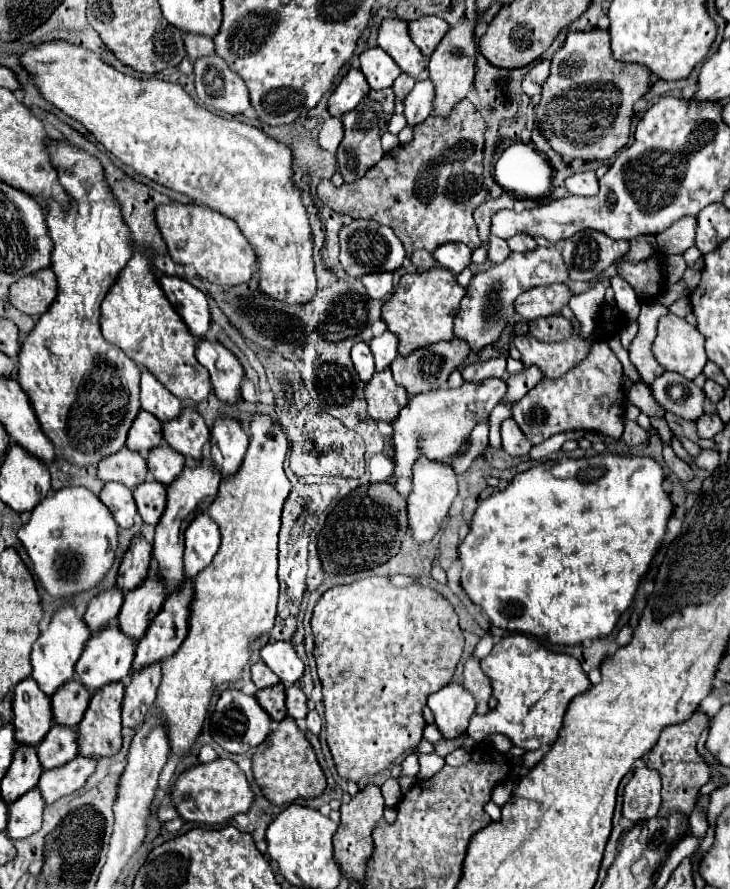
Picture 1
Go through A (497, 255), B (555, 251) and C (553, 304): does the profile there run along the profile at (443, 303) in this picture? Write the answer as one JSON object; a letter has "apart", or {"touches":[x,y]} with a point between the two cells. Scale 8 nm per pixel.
{"A":"apart","B":{"touches":[457,314]},"C":"apart"}

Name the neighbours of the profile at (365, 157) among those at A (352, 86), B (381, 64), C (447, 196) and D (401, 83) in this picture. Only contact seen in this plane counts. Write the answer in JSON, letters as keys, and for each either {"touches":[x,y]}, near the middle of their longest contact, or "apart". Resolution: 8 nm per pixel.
{"A":{"touches":[357,104]},"B":{"touches":[381,89]},"C":{"touches":[367,172]},"D":{"touches":[393,93]}}

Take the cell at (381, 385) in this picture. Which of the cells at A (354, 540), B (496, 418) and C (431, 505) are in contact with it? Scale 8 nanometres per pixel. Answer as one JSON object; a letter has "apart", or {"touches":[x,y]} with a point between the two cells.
{"A":"apart","B":"apart","C":"apart"}

